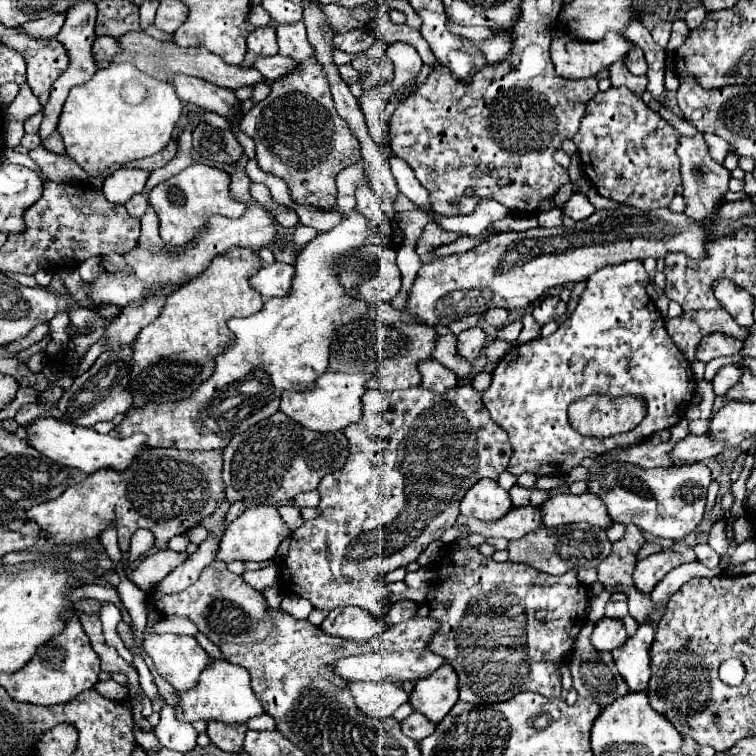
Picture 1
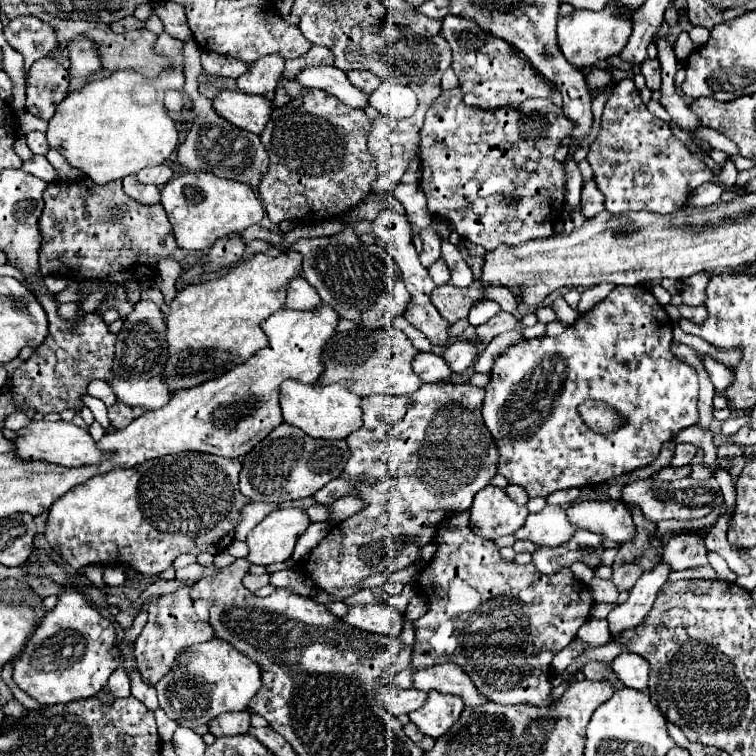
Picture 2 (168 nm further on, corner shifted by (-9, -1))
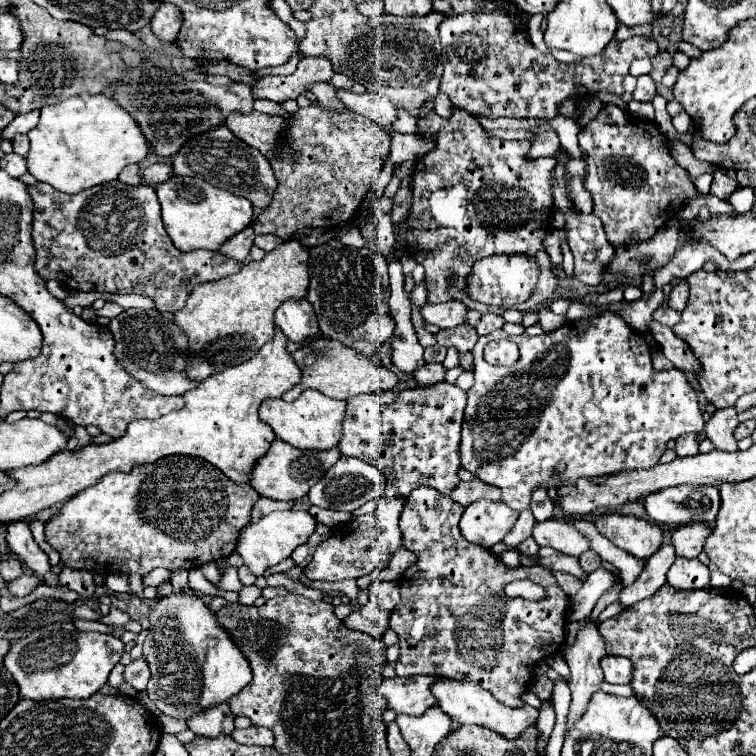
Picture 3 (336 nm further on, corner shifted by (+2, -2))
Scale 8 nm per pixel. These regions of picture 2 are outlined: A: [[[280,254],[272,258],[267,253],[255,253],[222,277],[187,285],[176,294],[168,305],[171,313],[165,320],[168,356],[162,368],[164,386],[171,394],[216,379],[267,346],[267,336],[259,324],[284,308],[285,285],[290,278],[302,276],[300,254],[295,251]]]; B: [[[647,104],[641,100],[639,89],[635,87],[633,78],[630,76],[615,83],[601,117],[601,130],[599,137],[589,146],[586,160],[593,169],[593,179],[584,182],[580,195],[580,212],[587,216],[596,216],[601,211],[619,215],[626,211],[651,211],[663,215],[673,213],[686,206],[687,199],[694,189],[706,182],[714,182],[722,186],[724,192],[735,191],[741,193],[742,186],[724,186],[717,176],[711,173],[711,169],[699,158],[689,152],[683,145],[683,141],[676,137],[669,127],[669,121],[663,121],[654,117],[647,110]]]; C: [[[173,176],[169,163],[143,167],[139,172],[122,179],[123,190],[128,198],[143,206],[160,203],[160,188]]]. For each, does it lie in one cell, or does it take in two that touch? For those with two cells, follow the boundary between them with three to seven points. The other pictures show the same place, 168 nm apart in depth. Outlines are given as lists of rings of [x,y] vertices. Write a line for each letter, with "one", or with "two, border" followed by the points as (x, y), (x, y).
A: one
B: two, border (593, 178), (596, 188), (603, 196), (603, 206), (605, 209)
C: two, border (135, 174), (137, 182), (155, 184), (159, 188)

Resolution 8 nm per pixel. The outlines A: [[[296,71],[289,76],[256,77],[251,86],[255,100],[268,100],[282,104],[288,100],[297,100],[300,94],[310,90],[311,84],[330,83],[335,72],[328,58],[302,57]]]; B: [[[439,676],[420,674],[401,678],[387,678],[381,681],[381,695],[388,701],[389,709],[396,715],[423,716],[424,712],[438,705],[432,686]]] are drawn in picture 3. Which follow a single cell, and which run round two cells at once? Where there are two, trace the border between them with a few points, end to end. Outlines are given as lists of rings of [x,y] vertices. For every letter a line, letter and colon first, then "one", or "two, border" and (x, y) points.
A: one
B: one

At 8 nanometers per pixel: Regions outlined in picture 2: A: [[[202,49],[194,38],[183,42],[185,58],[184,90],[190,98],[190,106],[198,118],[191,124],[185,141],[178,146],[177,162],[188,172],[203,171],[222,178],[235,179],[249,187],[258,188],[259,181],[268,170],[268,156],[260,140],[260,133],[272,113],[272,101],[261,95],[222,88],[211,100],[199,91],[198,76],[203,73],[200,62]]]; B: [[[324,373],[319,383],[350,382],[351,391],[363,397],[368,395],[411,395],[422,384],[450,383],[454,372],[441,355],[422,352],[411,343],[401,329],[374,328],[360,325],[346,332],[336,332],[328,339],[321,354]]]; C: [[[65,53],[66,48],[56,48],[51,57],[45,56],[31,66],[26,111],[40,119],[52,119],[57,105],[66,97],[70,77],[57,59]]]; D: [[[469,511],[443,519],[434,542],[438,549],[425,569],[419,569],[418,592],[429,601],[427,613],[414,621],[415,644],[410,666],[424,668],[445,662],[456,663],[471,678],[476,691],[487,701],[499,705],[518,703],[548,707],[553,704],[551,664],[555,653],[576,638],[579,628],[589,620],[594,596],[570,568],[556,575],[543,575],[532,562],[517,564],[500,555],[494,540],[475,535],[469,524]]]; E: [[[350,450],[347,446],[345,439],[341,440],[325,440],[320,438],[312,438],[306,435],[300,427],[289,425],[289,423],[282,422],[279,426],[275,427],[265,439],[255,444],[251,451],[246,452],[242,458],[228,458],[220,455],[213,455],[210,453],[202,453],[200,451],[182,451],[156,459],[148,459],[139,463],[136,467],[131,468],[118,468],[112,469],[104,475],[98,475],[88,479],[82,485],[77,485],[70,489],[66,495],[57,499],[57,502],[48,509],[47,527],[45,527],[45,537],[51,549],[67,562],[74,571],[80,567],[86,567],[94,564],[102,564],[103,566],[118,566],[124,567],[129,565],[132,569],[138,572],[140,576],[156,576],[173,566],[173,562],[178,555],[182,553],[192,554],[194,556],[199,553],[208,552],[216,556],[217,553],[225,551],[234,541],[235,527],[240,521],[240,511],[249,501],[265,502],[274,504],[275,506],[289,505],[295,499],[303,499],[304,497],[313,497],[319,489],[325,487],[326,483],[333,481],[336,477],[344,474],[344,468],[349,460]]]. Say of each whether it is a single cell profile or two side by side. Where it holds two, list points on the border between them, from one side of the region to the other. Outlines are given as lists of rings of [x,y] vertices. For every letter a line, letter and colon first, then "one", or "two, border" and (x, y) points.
A: two, border (211, 100), (212, 108), (226, 120), (259, 136)
B: two, border (421, 351), (413, 359), (412, 368), (422, 383)
C: one
D: one
E: two, border (240, 458), (237, 486), (250, 499)

